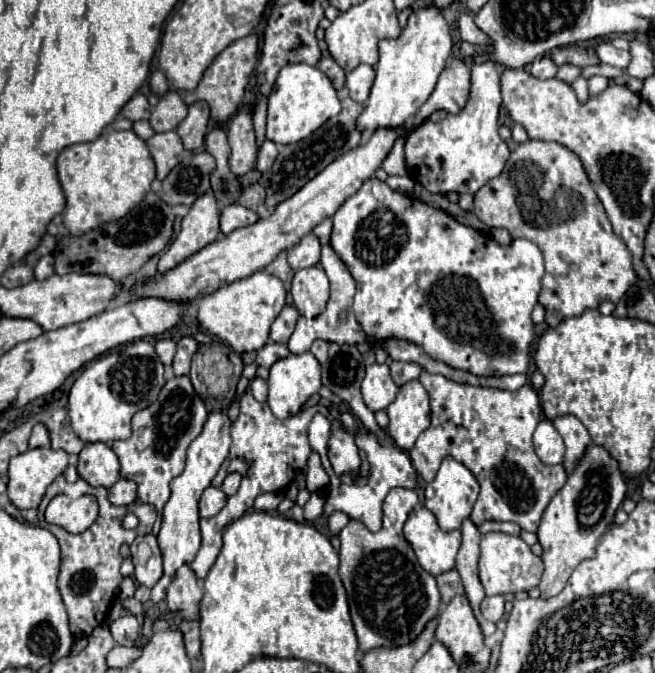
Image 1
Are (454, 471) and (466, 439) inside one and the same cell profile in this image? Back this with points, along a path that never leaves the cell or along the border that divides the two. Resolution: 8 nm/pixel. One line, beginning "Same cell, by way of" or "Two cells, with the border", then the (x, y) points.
Two cells, with the border (429, 483), (434, 480), (434, 475), (437, 475), (438, 467), (441, 467), (443, 460), (445, 458), (454, 458), (473, 471), (479, 484)

